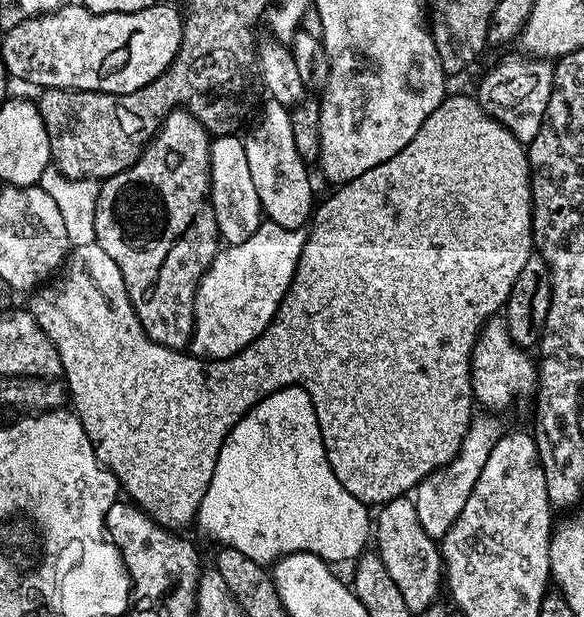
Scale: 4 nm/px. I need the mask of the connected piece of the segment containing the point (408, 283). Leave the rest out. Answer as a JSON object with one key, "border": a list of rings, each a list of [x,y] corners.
{"border":[[[457,93],[453,97],[452,94],[446,96],[445,100],[439,103],[439,107],[435,107],[435,111],[431,111],[431,115],[427,115],[423,127],[419,127],[419,131],[415,131],[415,139],[411,139],[411,143],[407,143],[407,147],[403,147],[403,151],[391,155],[391,159],[387,159],[387,163],[379,163],[379,167],[371,167],[371,171],[363,171],[363,175],[338,184],[334,189],[337,190],[335,190],[322,205],[320,202],[315,214],[312,216],[311,226],[313,225],[313,227],[311,228],[310,226],[308,228],[303,255],[297,264],[297,274],[293,277],[293,283],[277,312],[276,318],[244,349],[244,351],[236,353],[234,357],[228,357],[222,361],[214,361],[212,359],[198,357],[189,351],[168,349],[151,340],[143,331],[143,327],[135,315],[135,307],[127,295],[127,287],[123,283],[123,275],[119,271],[119,263],[115,263],[115,259],[111,259],[111,255],[107,255],[107,251],[103,251],[103,247],[99,247],[96,243],[76,246],[76,248],[70,252],[60,272],[48,283],[42,284],[28,294],[28,313],[39,323],[39,327],[43,327],[43,331],[47,335],[47,339],[51,339],[55,351],[61,353],[61,371],[63,380],[69,390],[71,409],[83,423],[83,431],[87,435],[87,439],[91,439],[95,455],[106,469],[111,470],[111,472],[117,476],[118,486],[123,490],[124,496],[143,510],[143,512],[149,514],[154,521],[158,521],[160,525],[164,525],[165,528],[170,531],[181,531],[184,525],[190,524],[192,526],[194,522],[196,522],[197,512],[203,503],[203,495],[207,495],[207,487],[211,483],[211,475],[215,475],[215,463],[219,459],[219,451],[223,447],[227,435],[262,399],[270,397],[272,393],[276,389],[281,388],[281,386],[301,386],[311,395],[311,403],[315,407],[315,419],[319,419],[319,431],[323,435],[323,447],[327,451],[327,463],[331,463],[331,471],[335,471],[335,479],[339,479],[339,483],[343,483],[343,487],[347,487],[347,491],[351,491],[351,495],[355,495],[355,499],[359,499],[366,507],[380,507],[384,505],[386,501],[412,494],[420,481],[424,480],[427,475],[434,473],[436,469],[443,469],[445,466],[449,465],[451,459],[455,459],[455,455],[461,450],[463,439],[467,435],[469,425],[475,416],[475,398],[471,385],[469,364],[471,363],[473,348],[477,342],[477,334],[480,333],[482,327],[484,327],[490,317],[500,314],[502,310],[504,310],[505,304],[509,302],[511,291],[515,287],[515,281],[526,272],[524,269],[529,265],[529,256],[534,256],[535,253],[533,243],[533,175],[529,168],[529,151],[526,142],[517,139],[507,127],[503,127],[503,123],[499,123],[494,117],[489,115],[481,104],[477,102],[476,96],[469,95],[469,97],[464,97],[463,94]]]}

